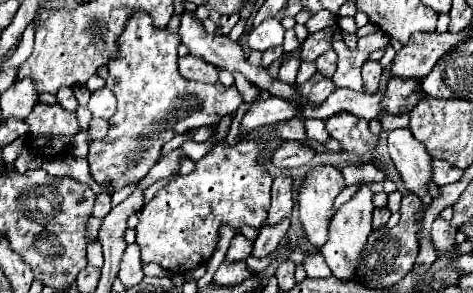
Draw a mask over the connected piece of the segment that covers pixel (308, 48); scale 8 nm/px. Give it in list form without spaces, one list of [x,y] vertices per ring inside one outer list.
[[[320,30],[306,38],[302,44],[302,62],[314,62],[320,54],[324,54],[330,48],[332,42],[332,30]]]

